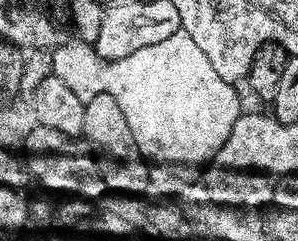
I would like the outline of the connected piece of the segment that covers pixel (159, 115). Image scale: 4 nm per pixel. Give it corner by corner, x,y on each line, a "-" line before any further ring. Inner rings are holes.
181,29
168,40
142,48
124,59
102,59
89,42
58,46
49,58
49,69
68,88
91,86
93,93
112,96
120,104
124,120
132,128
136,148
140,148
147,163
153,164
151,183
166,194
177,195
180,184
191,181
192,173
186,166
202,168
216,156
224,140
228,140
232,124
244,112
239,87
220,80
208,56

